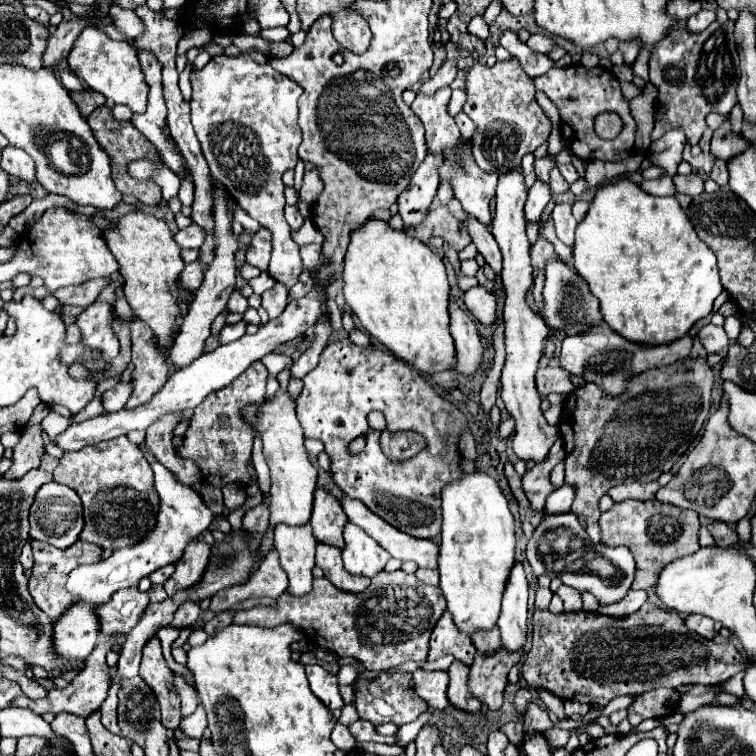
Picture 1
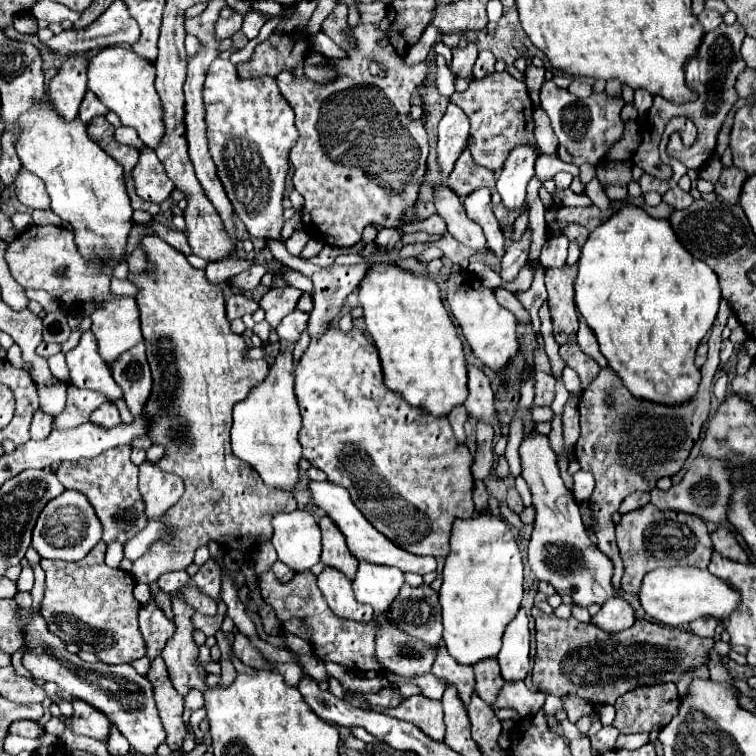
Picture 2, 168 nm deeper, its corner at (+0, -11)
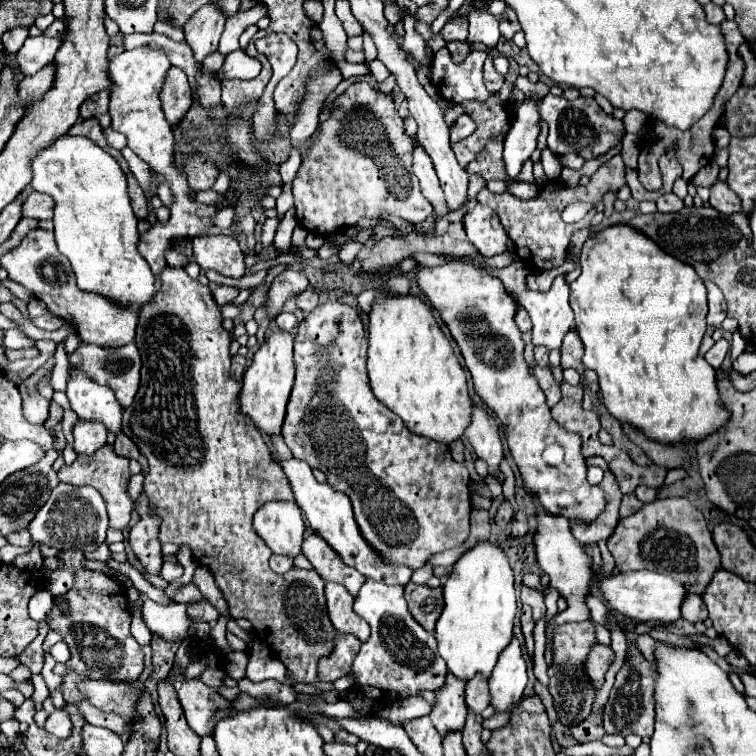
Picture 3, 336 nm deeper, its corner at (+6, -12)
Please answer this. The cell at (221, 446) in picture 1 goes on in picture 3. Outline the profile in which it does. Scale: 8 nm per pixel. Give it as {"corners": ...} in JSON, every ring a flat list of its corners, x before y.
{"corners":[[172,266,160,272,160,280,162,286,154,300,140,308,136,346,142,356,142,380,132,406,124,410,122,418,122,432,148,460,150,470,144,488,152,504,162,512,160,544,172,542,188,546,198,564,208,566,214,574,230,606,230,616,250,620,258,638,276,652,294,680,316,684,320,682,318,660,330,654,334,640,334,626,326,612,324,580,318,572,296,566,278,576,268,566,268,558,272,556,270,548,252,528,252,516,262,504,270,500,294,502,294,492,280,464,272,458,262,434,238,412,240,384,228,376,232,338,222,328,220,308,210,296,208,286,190,278,184,268]]}

